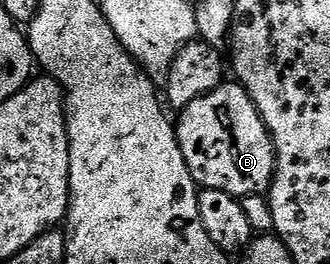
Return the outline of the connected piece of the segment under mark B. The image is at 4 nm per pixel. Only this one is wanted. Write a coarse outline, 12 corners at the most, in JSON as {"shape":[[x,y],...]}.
{"shape":[[244,88],[180,109],[198,189],[268,193],[273,139]]}

